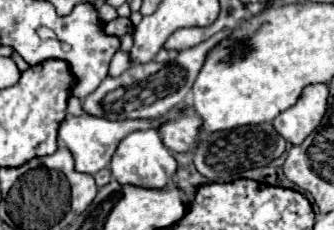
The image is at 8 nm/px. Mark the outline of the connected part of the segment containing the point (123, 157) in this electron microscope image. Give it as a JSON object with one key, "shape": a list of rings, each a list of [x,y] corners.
{"shape":[[[142,129],[142,131],[134,131],[130,135],[126,135],[112,161],[110,161],[110,171],[116,177],[118,183],[126,185],[140,185],[140,187],[150,187],[150,189],[162,189],[170,183],[174,171],[176,171],[176,161],[172,157],[172,153],[164,147],[160,135],[156,129]]]}

